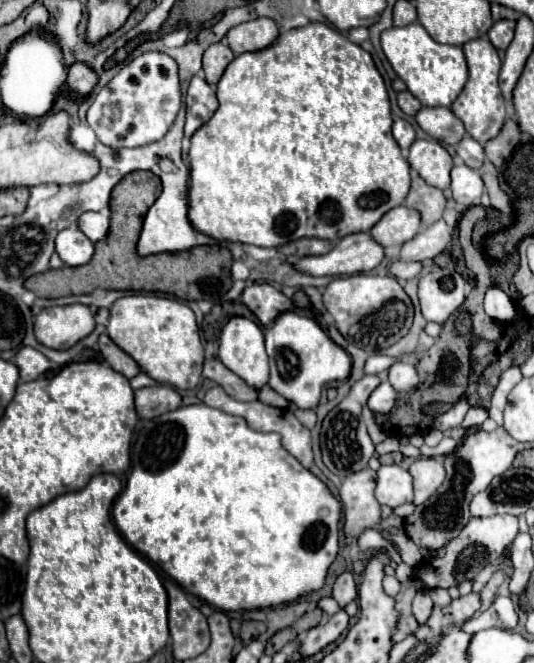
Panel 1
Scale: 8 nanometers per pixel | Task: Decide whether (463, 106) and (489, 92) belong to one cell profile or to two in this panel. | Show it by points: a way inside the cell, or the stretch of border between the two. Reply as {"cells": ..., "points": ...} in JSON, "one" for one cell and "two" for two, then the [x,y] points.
{"cells":"one","points":[[486,111]]}

